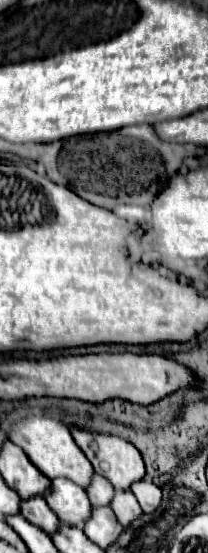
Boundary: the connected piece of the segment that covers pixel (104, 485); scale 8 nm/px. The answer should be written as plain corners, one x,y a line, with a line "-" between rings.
94,475
92,477
92,487
88,487
88,497
92,507
102,507
102,505
110,505
110,501
114,499
114,487
108,483
108,479
104,479
102,475

